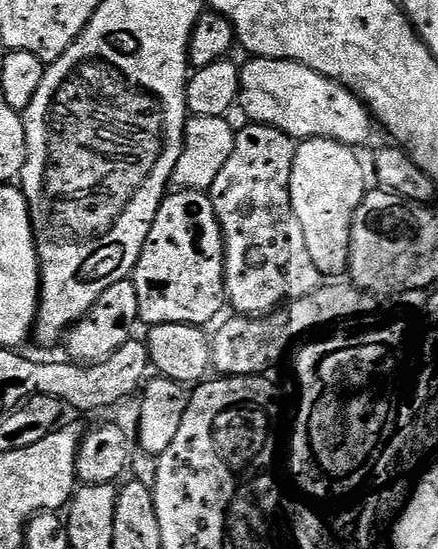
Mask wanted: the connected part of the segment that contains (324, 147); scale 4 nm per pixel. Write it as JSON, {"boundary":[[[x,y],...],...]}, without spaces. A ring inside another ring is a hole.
{"boundary":[[[303,139],[296,144],[293,156],[292,174],[301,182],[297,191],[309,199],[314,198],[314,207],[307,208],[301,215],[302,236],[300,235],[300,238],[303,240],[305,251],[315,263],[315,269],[319,269],[325,277],[340,276],[337,274],[340,271],[342,274],[348,268],[349,228],[345,207],[333,196],[332,189],[325,183],[313,182],[316,181],[317,175],[338,175],[341,179],[347,178],[357,163],[356,157],[353,156],[353,149],[352,146],[339,143],[336,139]]]}

